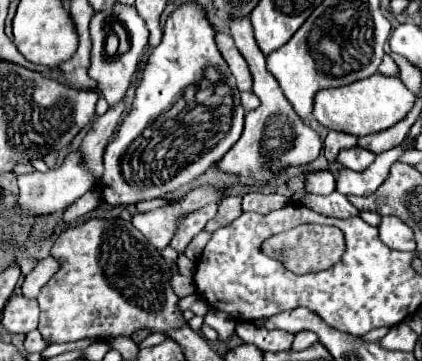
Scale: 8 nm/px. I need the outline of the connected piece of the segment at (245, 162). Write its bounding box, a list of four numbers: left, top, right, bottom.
[219,18,321,180]

